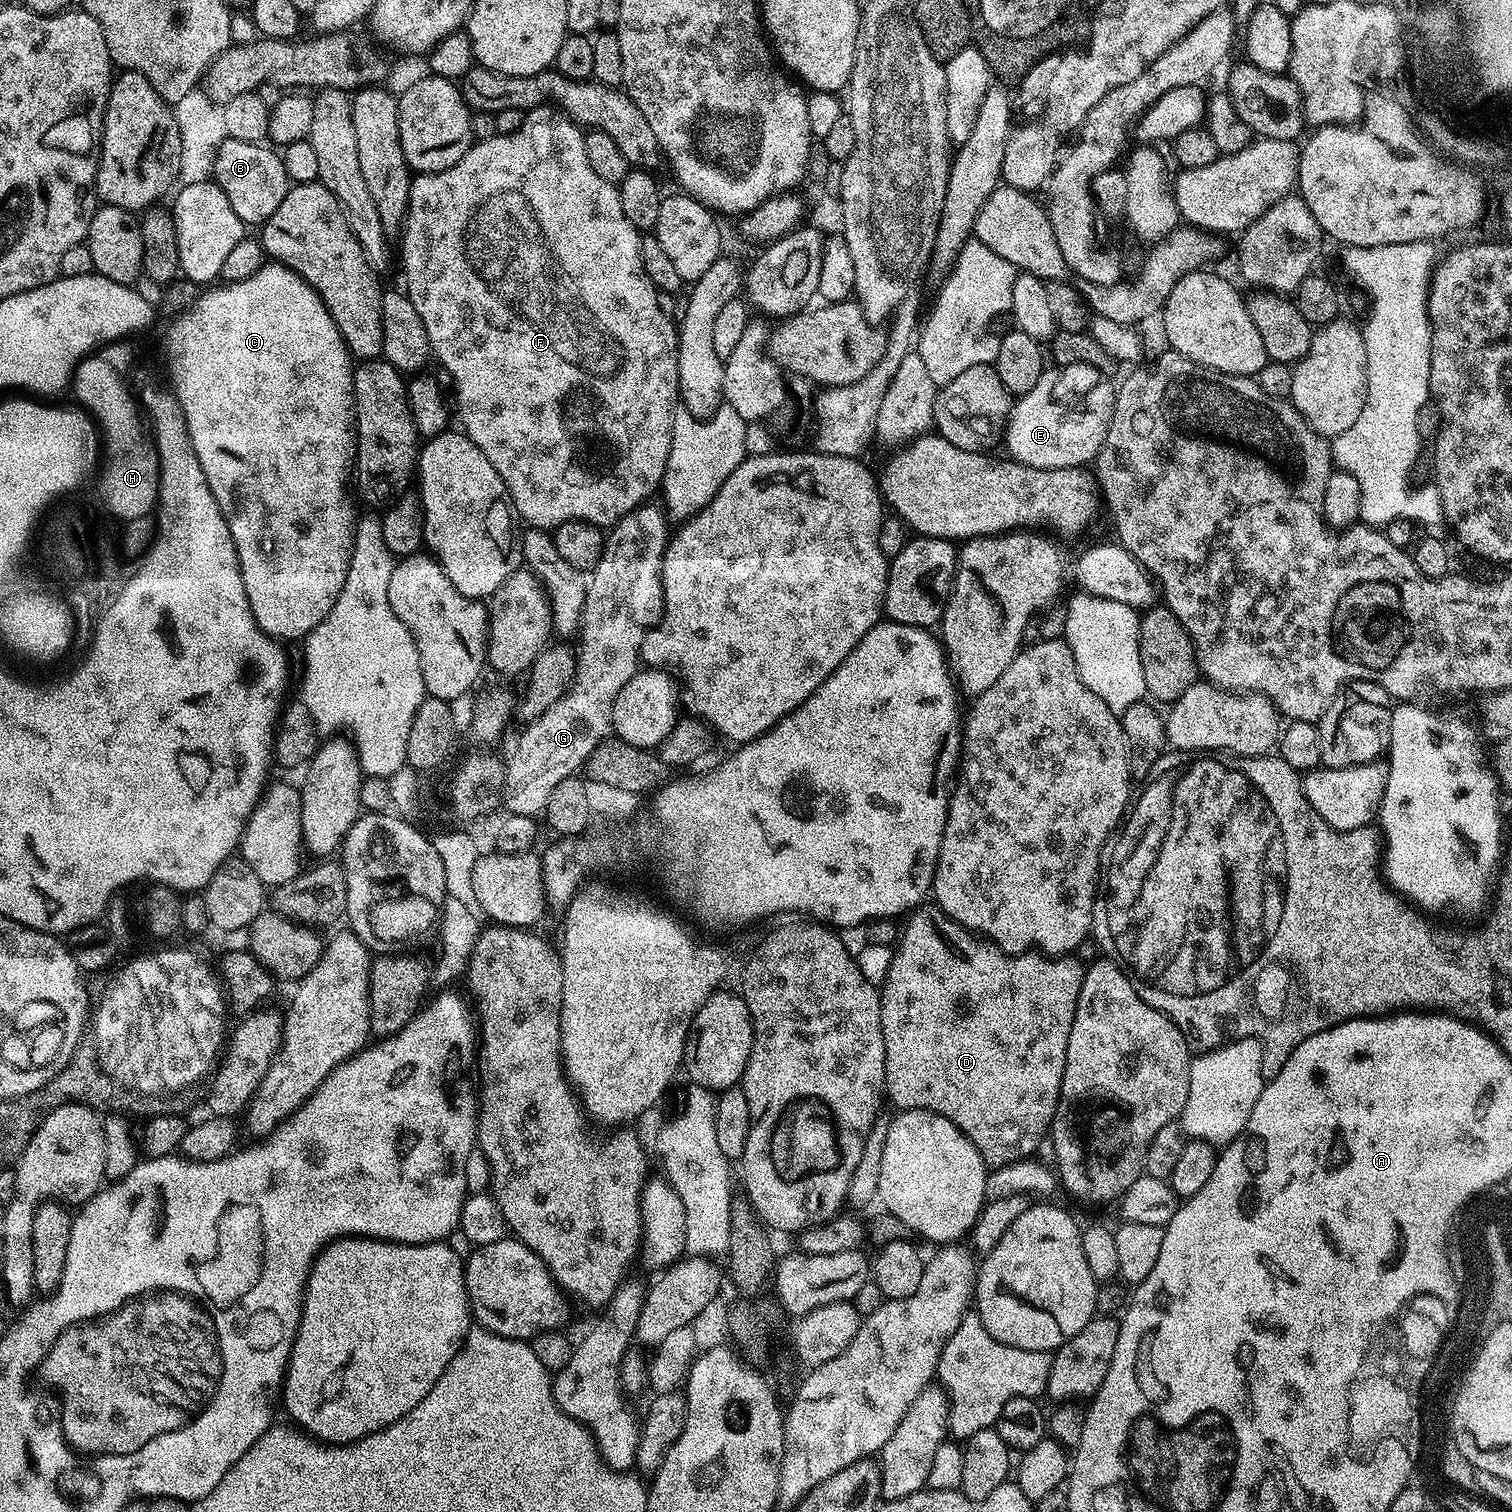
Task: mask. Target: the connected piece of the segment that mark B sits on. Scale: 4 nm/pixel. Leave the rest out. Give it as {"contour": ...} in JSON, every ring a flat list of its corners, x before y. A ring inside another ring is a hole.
{"contour":[[227,138,218,148,213,162,211,179,222,190,222,194,226,194,230,206,234,206,234,214,238,214,238,218,246,226,263,226,270,214,278,210,290,187,281,153,271,147,264,147,263,143,251,144]]}

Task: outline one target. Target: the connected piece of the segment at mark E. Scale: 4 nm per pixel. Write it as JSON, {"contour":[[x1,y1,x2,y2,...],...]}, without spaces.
{"contour":[[1045,370,1042,378,1025,396,1013,403,1008,426,1002,437,1008,443,1007,455,1026,466,1035,468,1084,468,1100,453,1106,430,1110,426,1116,388,1108,378,1100,378,1080,396,1077,404,1072,388,1052,388,1052,372]]}

